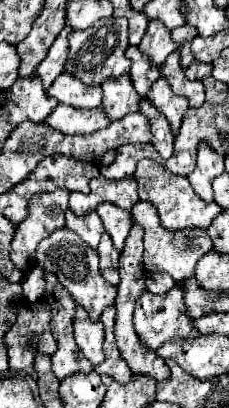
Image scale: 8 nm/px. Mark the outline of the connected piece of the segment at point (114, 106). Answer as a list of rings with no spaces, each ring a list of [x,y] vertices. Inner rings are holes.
[[[121,76],[117,80],[107,80],[101,84],[103,88],[103,112],[107,112],[107,118],[111,122],[121,120],[129,112],[137,112],[137,104],[141,96],[135,92],[129,76]]]

